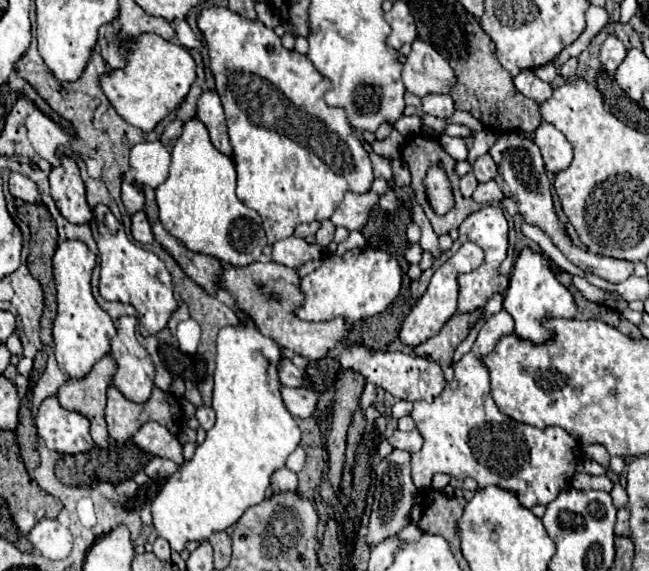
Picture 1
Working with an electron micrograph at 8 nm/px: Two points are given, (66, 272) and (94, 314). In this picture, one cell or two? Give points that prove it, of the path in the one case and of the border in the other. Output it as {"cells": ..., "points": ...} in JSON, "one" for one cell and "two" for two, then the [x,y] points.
{"cells":"one","points":[[86,314]]}

